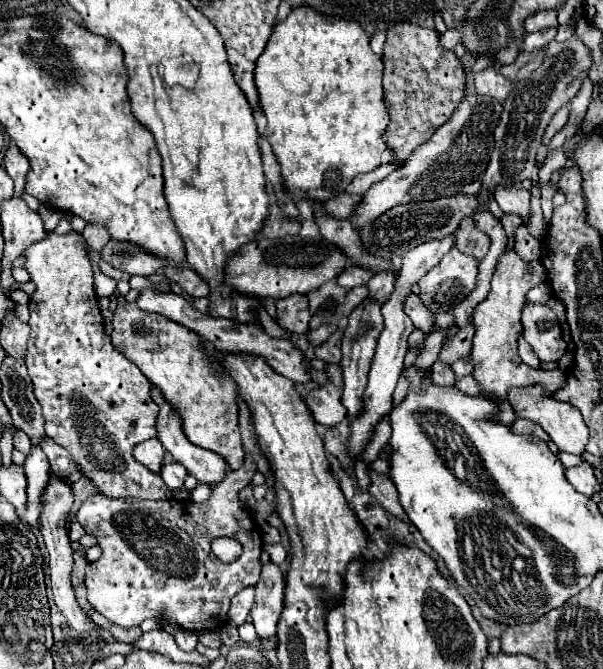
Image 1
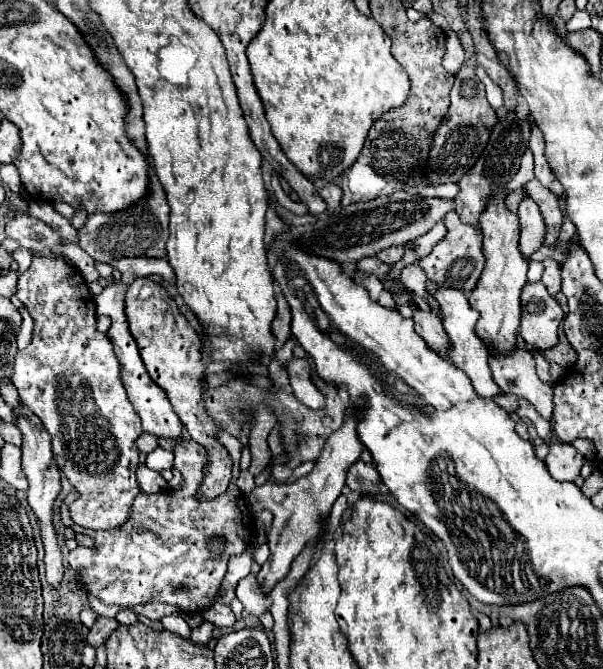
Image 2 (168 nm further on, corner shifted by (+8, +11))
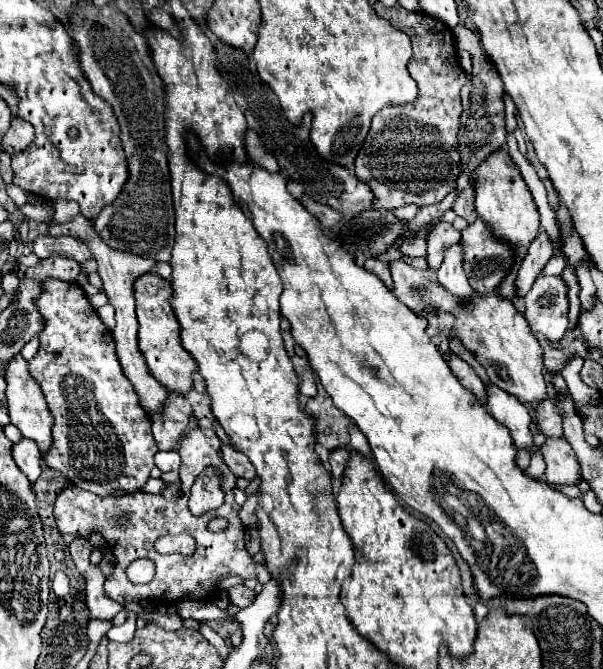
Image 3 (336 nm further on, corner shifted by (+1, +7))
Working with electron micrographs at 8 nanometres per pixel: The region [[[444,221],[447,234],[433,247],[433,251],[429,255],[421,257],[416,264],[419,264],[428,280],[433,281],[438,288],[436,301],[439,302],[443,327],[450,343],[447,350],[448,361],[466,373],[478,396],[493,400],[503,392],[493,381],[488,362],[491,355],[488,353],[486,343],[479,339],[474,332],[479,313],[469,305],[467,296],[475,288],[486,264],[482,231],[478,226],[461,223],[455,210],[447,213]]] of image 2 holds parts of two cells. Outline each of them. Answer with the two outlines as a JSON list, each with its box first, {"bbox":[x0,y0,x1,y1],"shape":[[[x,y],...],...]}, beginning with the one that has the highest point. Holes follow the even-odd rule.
[{"bbox":[416,210,486,295],"shape":[[[455,210],[447,213],[444,221],[447,234],[433,247],[429,255],[421,257],[416,264],[419,264],[428,280],[433,281],[437,288],[454,288],[465,292],[466,295],[471,294],[486,264],[482,231],[478,226],[461,223]]]},{"bbox":[436,288,503,400],"shape":[[[438,288],[436,292],[436,301],[439,302],[442,312],[441,318],[443,320],[443,327],[450,343],[447,350],[448,361],[466,373],[478,396],[493,400],[503,392],[495,381],[493,381],[488,362],[491,355],[488,353],[486,343],[482,341],[482,339],[479,339],[474,332],[475,324],[479,319],[478,311],[469,305],[468,296],[461,290],[454,288]]]}]

